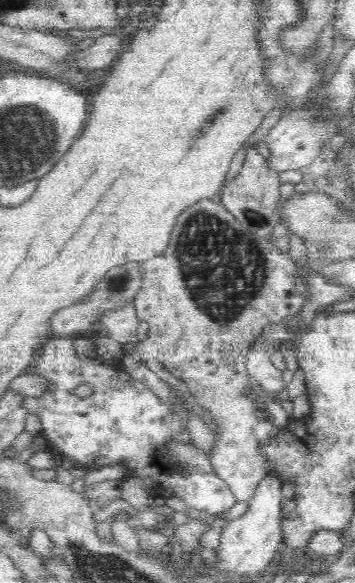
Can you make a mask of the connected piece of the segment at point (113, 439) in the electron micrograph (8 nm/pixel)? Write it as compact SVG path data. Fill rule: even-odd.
M68 336L46 338L33 355L30 365L23 371L23 375L39 379L43 386L36 396L38 408L34 415L38 417L43 436L45 451L58 457L70 457L80 470L99 470L103 467L120 467L122 478L120 485L132 481L147 495L164 497L178 497L190 509L204 511L210 515L221 514L232 509L237 499L230 488L214 472L202 470L197 465L186 465L170 454L170 445L177 436L185 433L185 423L182 421L180 408L174 400L160 398L152 386L132 377L118 363L105 360L98 356L80 358L76 355L75 347ZM80 385L90 387L90 395L76 395L74 391Z

